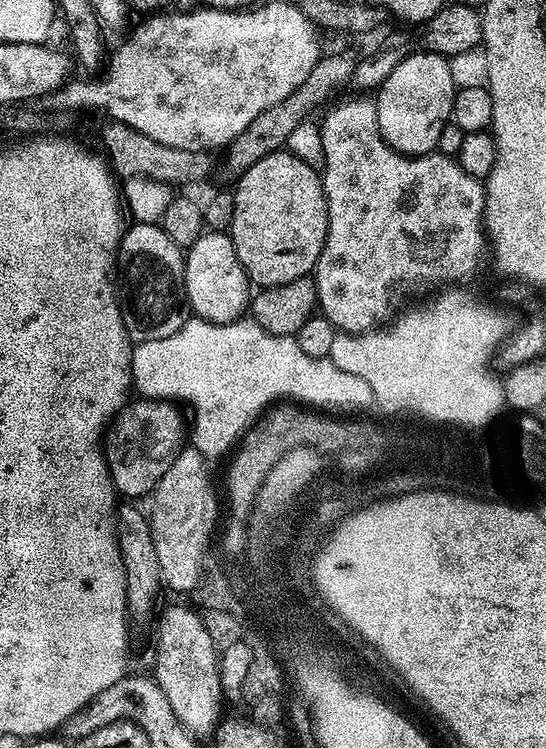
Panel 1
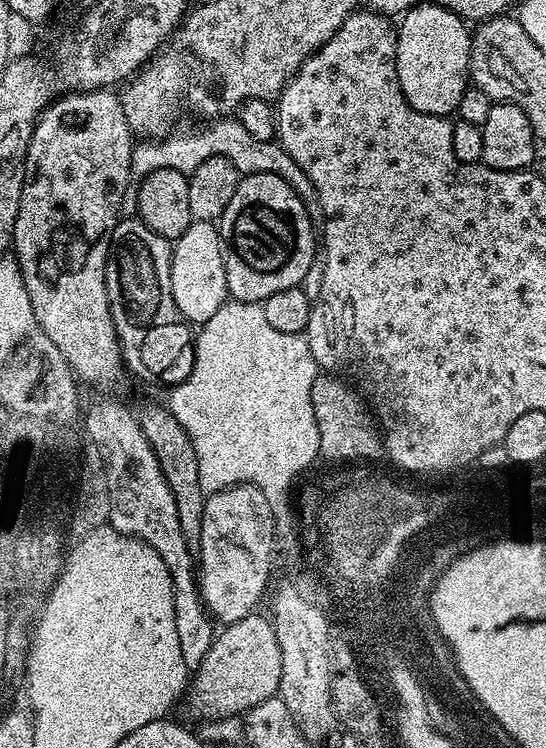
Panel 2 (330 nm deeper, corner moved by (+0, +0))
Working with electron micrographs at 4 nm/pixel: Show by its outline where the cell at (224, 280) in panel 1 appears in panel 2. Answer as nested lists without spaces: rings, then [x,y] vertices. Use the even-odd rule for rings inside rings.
[[[193,220],[186,234],[174,241],[172,250],[172,269],[170,270],[170,290],[178,306],[181,317],[196,326],[203,326],[207,320],[214,318],[218,310],[229,299],[226,286],[226,266],[224,265],[224,244],[220,241],[220,229],[211,220]]]

